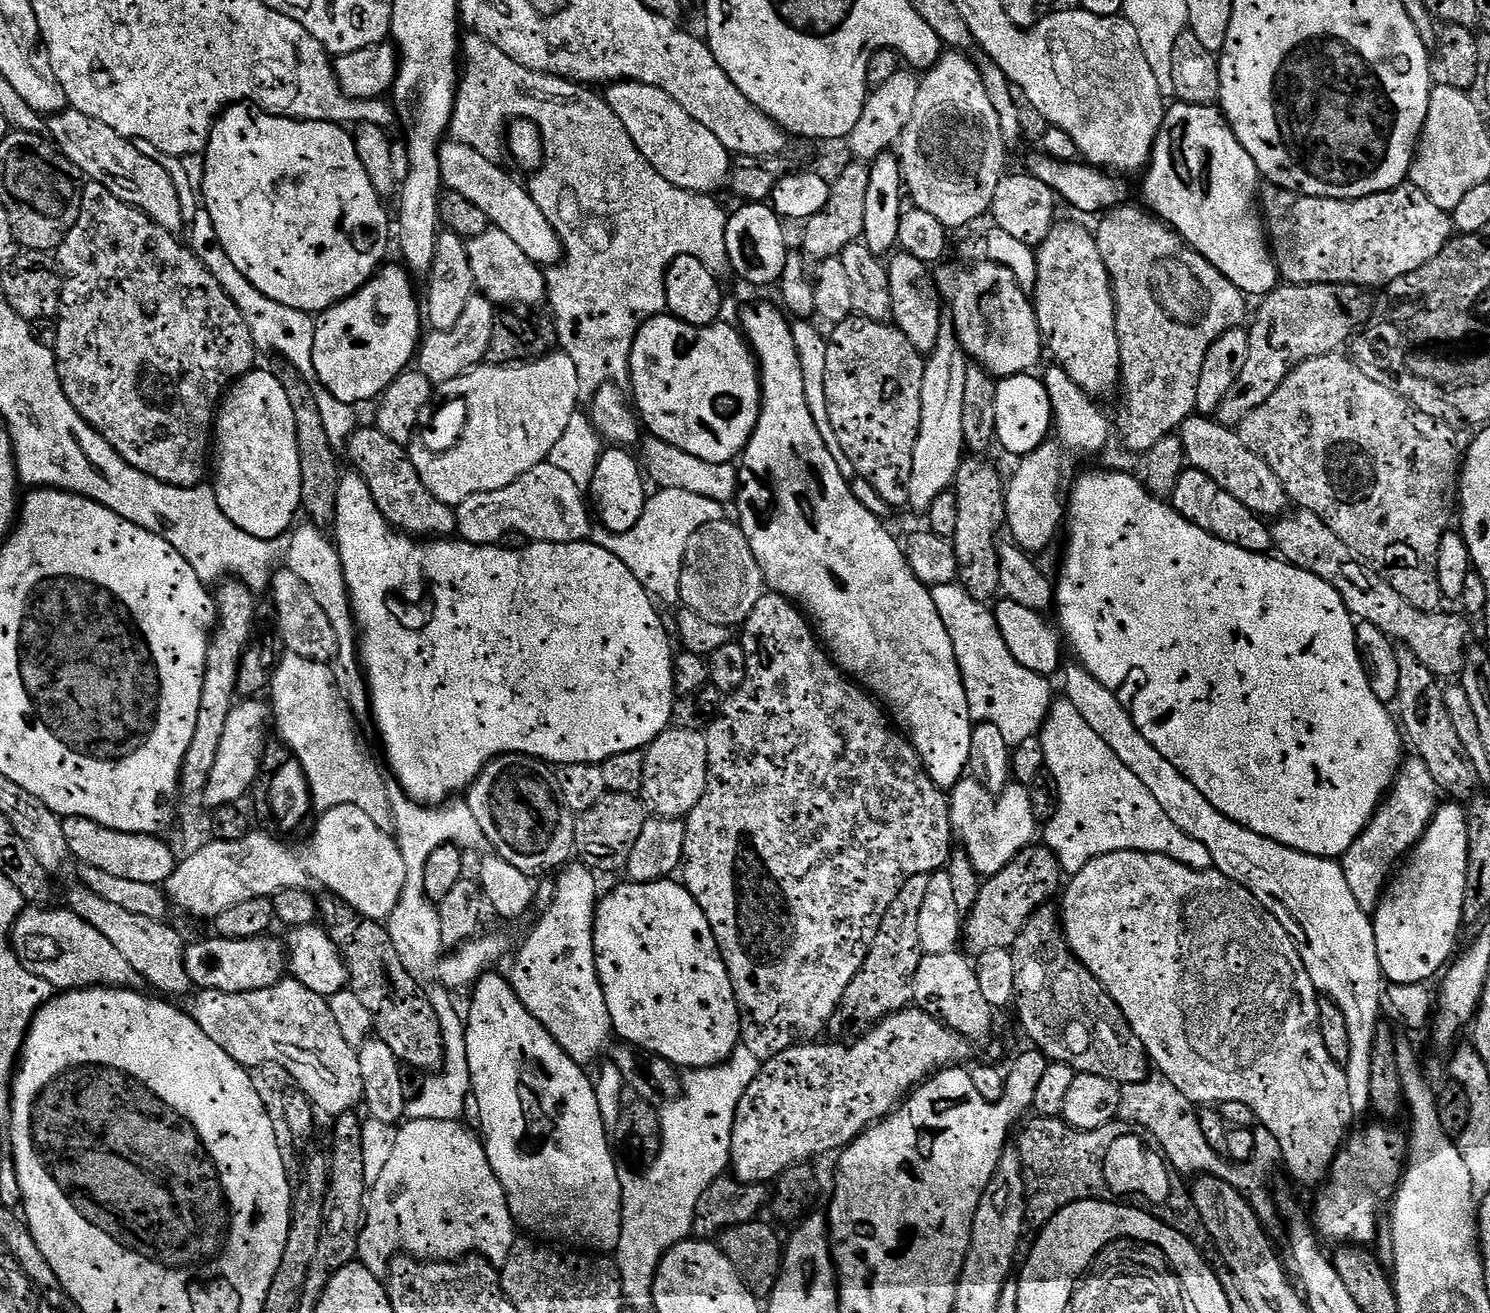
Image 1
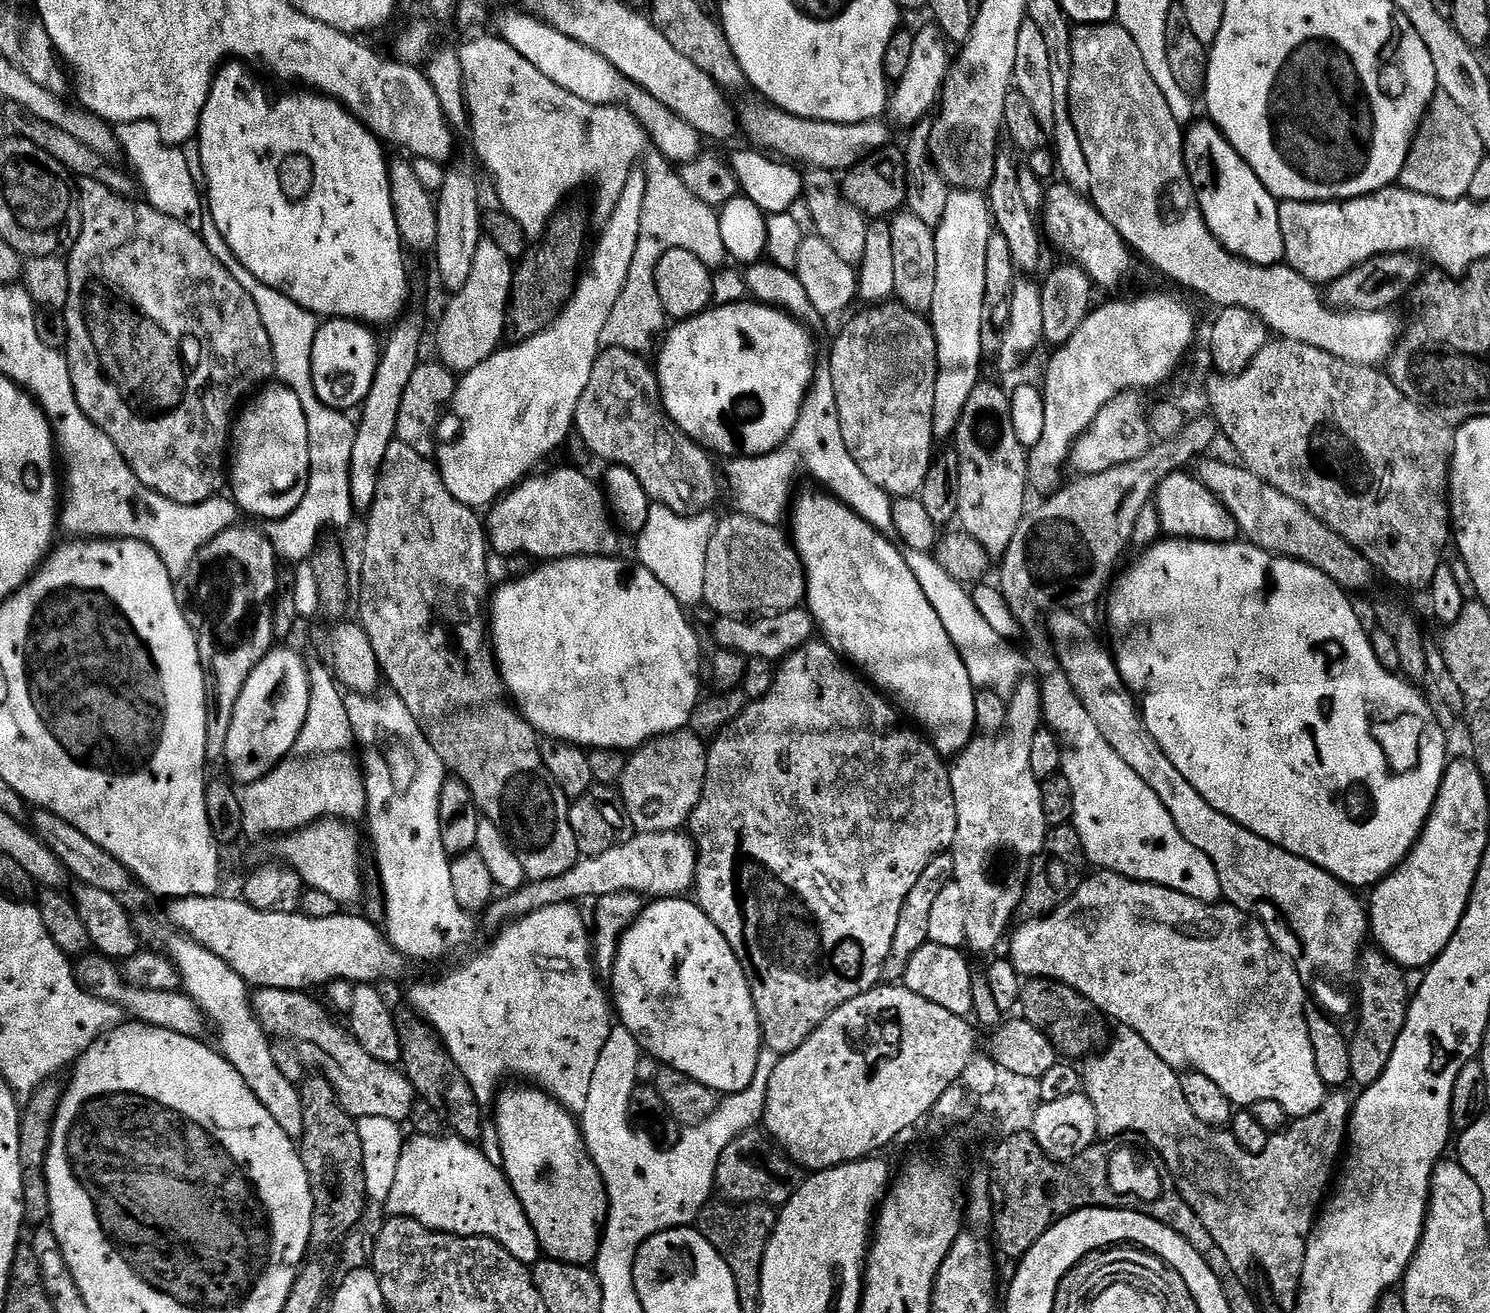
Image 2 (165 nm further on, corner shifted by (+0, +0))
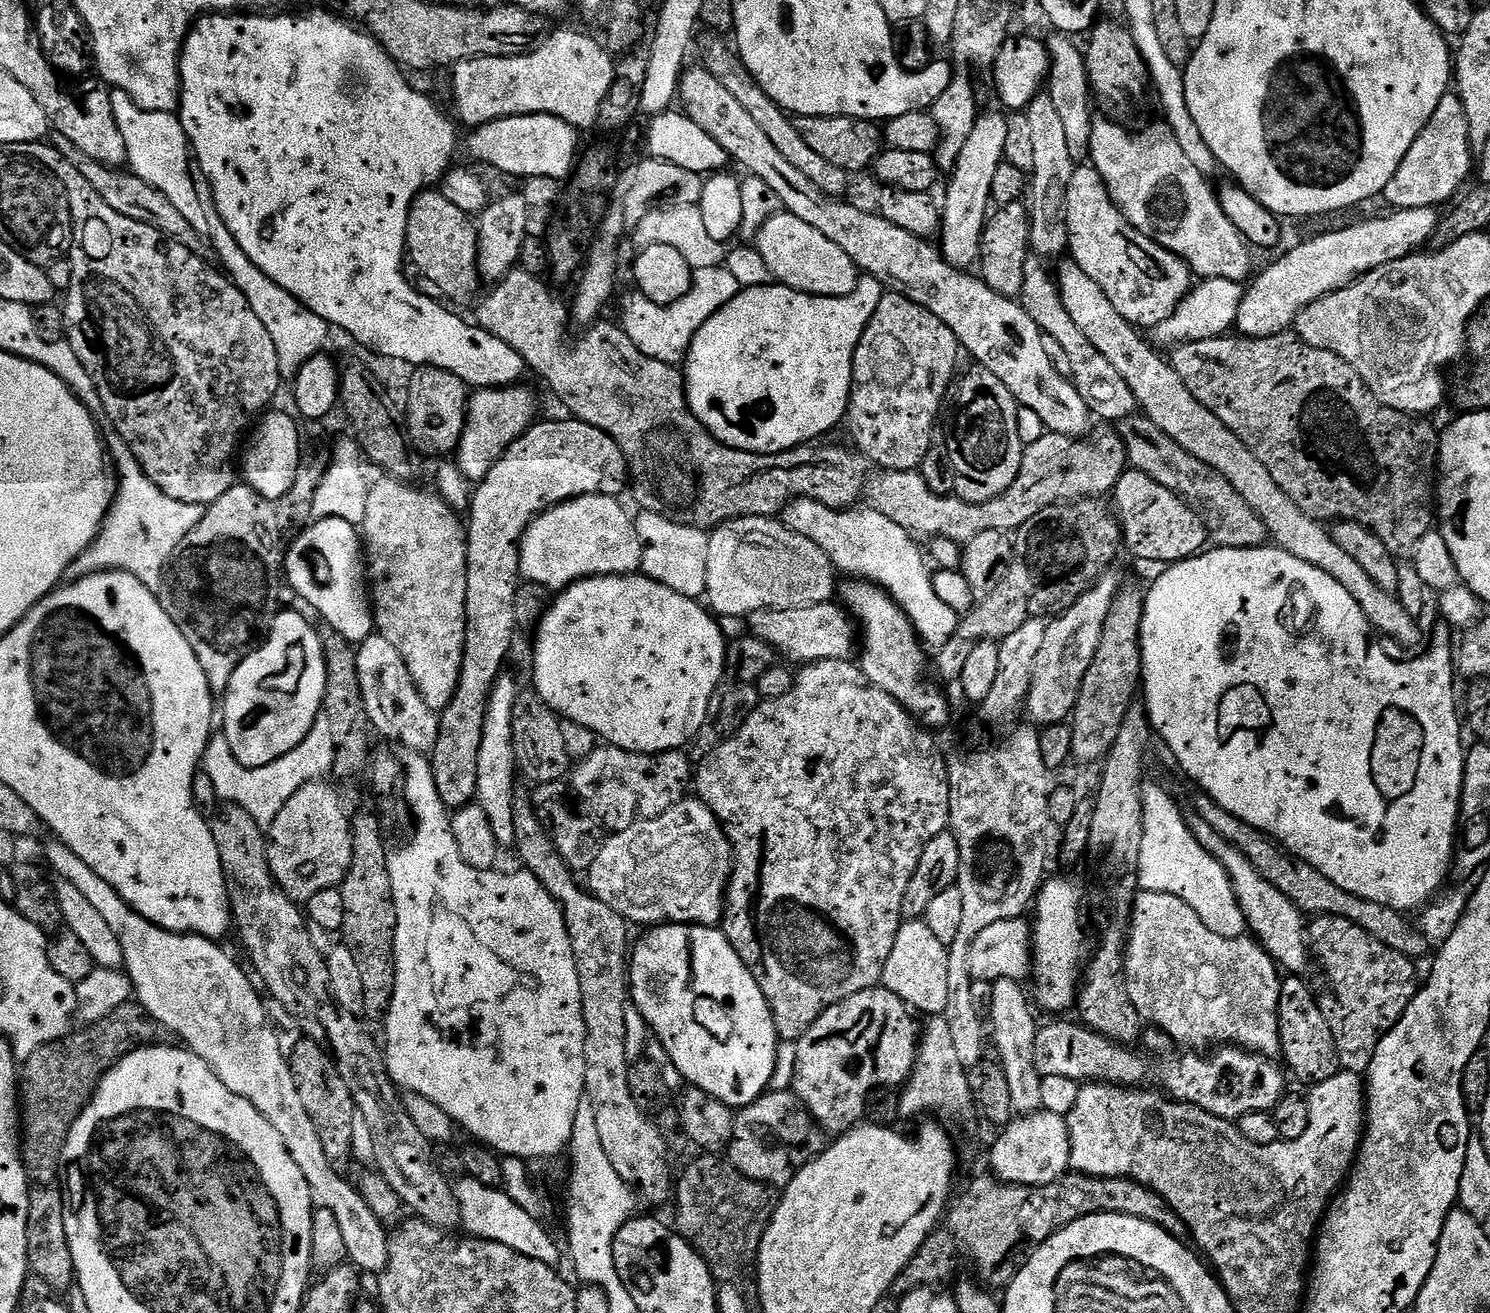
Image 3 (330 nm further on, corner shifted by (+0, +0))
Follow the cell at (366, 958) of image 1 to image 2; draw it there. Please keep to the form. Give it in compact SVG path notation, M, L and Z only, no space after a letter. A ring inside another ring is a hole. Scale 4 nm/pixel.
M413 1020L399 1027L400 1034L400 1068L409 1082L415 1088L417 1097L444 1119L447 1128L453 1135L467 1143L479 1141L482 1132L480 1118L481 1107L478 1105L475 1094L462 1074L459 1074L453 1061L444 1051L439 1039L424 1023Z

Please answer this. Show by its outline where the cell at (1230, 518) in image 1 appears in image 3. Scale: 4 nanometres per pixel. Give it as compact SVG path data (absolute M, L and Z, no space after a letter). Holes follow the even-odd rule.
M1123 472L1116 483L1115 496L1114 515L1120 521L1123 547L1128 547L1138 559L1157 560L1160 566L1167 566L1205 551L1210 537L1203 515L1177 492L1154 482L1145 472Z

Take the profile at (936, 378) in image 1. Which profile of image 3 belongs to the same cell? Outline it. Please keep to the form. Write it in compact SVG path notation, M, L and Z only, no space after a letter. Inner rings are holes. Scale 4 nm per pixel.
M985 111L976 119L974 130L970 130L970 138L966 138L966 146L962 146L962 154L944 200L942 196L942 227L938 233L938 247L944 259L965 270L971 269L971 264L975 265L980 259L983 230L992 204L994 173L1000 164L1005 163L1008 116L1000 112Z

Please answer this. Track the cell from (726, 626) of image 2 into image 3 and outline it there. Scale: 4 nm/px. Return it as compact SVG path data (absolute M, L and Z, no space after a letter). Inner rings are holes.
M836 602L802 606L802 610L763 608L749 614L746 624L747 631L766 642L766 646L775 650L777 657L784 659L785 656L793 660L788 662L796 666L816 664L820 660L852 660L858 648L857 625L851 615Z

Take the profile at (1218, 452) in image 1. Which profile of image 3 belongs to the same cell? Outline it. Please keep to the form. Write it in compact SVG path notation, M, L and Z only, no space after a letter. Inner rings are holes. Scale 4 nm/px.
M1035 254L1029 255L1025 264L1022 290L1018 297L1019 303L1023 304L1026 314L1034 318L1034 322L1045 336L1054 338L1056 342L1062 342L1062 347L1071 361L1072 385L1078 390L1078 394L1082 394L1082 402L1086 402L1093 417L1097 421L1113 420L1113 422L1126 419L1138 408L1130 386L1126 386L1122 374L1118 374L1118 370L1110 366L1110 361L1094 347L1094 342L1090 342L1090 338L1086 338L1086 334L1082 334L1082 330L1078 330L1077 324L1070 319L1066 306L1062 306L1060 286L1054 279L1053 273L1051 271L1048 273L1048 268L1044 264L1047 263L1041 257Z

